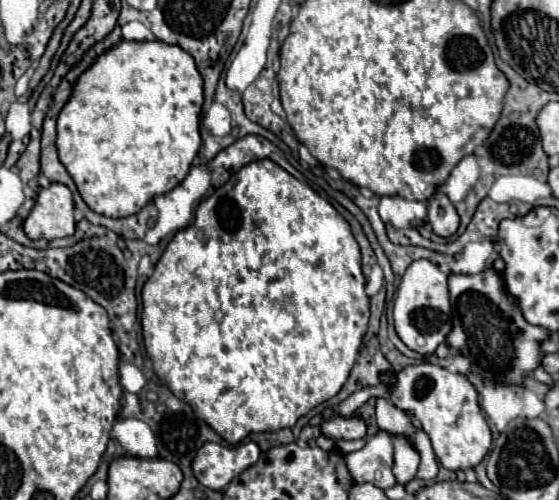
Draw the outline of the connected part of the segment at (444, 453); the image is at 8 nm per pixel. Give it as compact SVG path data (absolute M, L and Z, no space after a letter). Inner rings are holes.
M428 362L406 366L404 370L398 372L396 380L390 386L380 384L376 388L360 390L358 396L352 394L348 400L340 402L334 414L350 416L358 406L362 406L372 396L390 400L396 408L402 408L414 420L418 420L424 432L428 434L428 438L432 440L436 458L448 470L468 470L478 466L492 446L492 432L480 410L478 392L466 376L450 374L446 368L440 368Z

